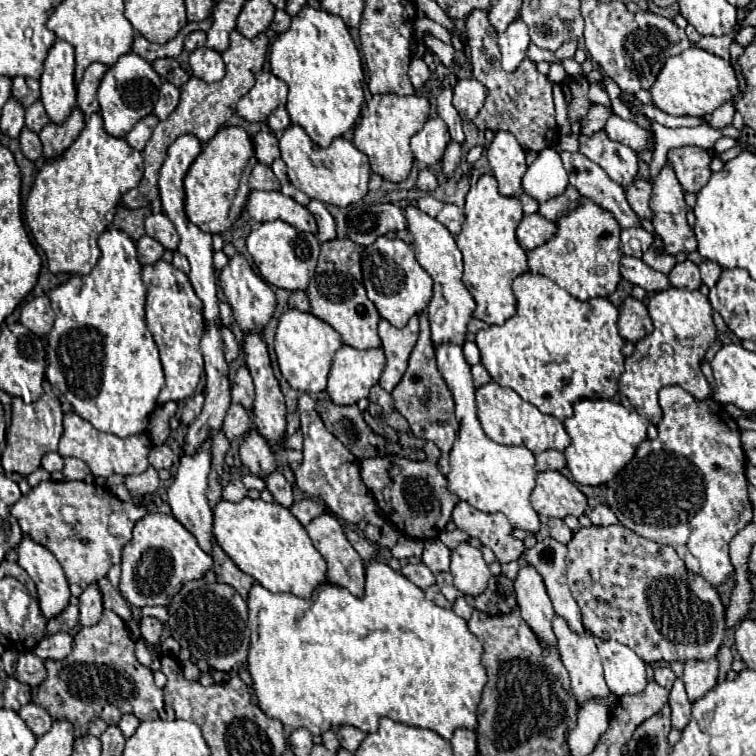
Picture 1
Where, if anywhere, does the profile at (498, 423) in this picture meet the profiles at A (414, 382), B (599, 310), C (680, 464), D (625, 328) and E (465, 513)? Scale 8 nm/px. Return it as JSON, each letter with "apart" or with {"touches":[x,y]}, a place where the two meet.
{"A":"apart","B":{"touches":[526,400]},"C":"apart","D":"apart","E":"apart"}

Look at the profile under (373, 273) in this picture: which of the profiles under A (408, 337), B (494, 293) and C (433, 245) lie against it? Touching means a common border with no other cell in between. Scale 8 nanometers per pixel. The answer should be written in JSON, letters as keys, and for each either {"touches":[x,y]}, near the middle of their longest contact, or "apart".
{"A":{"touches":[394,325]},"B":"apart","C":{"touches":[426,273]}}

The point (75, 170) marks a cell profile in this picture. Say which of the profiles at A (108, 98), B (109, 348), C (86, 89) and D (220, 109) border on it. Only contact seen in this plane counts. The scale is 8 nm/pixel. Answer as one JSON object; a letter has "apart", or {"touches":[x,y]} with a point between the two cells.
{"A":{"touches":[105,129]},"B":{"touches":[98,258]},"C":{"touches":[90,115]},"D":{"touches":[139,181]}}

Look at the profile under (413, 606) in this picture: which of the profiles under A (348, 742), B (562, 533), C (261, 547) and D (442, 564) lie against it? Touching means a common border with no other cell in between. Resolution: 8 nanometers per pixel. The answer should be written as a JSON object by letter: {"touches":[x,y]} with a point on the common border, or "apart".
{"A":{"touches":[351,725]},"B":"apart","C":{"touches":[290,592]},"D":"apart"}

